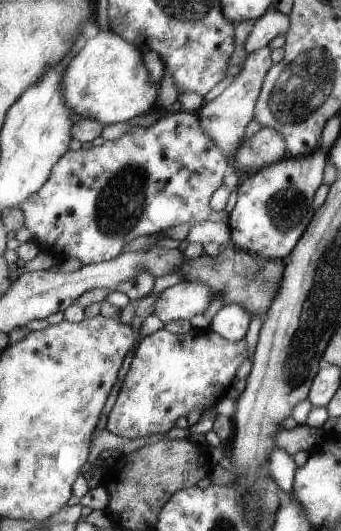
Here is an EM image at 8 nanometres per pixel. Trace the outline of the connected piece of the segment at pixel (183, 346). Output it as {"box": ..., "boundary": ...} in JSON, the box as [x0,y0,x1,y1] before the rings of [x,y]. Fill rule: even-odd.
{"box":[107,327,248,439],"boundary":[[[198,327],[185,334],[159,329],[142,339],[122,382],[122,387],[107,421],[107,429],[127,439],[163,436],[176,427],[180,416],[187,416],[196,406],[215,406],[226,396],[238,366],[248,358],[247,340],[229,341],[216,331]],[[196,336],[196,344],[192,338]]]}

